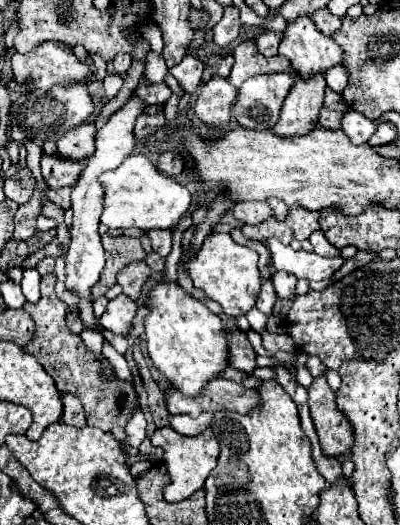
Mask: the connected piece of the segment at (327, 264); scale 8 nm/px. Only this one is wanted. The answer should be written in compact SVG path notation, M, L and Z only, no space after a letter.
M270 238L266 242L266 248L272 256L272 268L284 270L288 274L294 274L296 278L306 280L330 280L332 274L344 264L344 258L324 258L314 252L296 252L290 246L284 246L282 242Z

